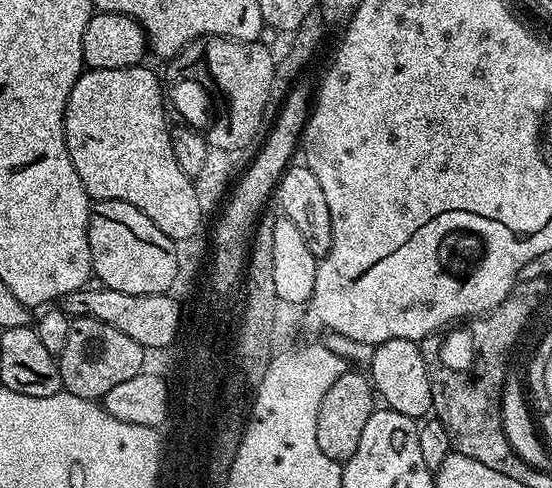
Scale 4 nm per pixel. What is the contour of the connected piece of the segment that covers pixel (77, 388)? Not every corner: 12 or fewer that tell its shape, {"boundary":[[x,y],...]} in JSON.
{"boundary":[[93,317],[69,322],[64,392],[104,398],[146,350]]}

